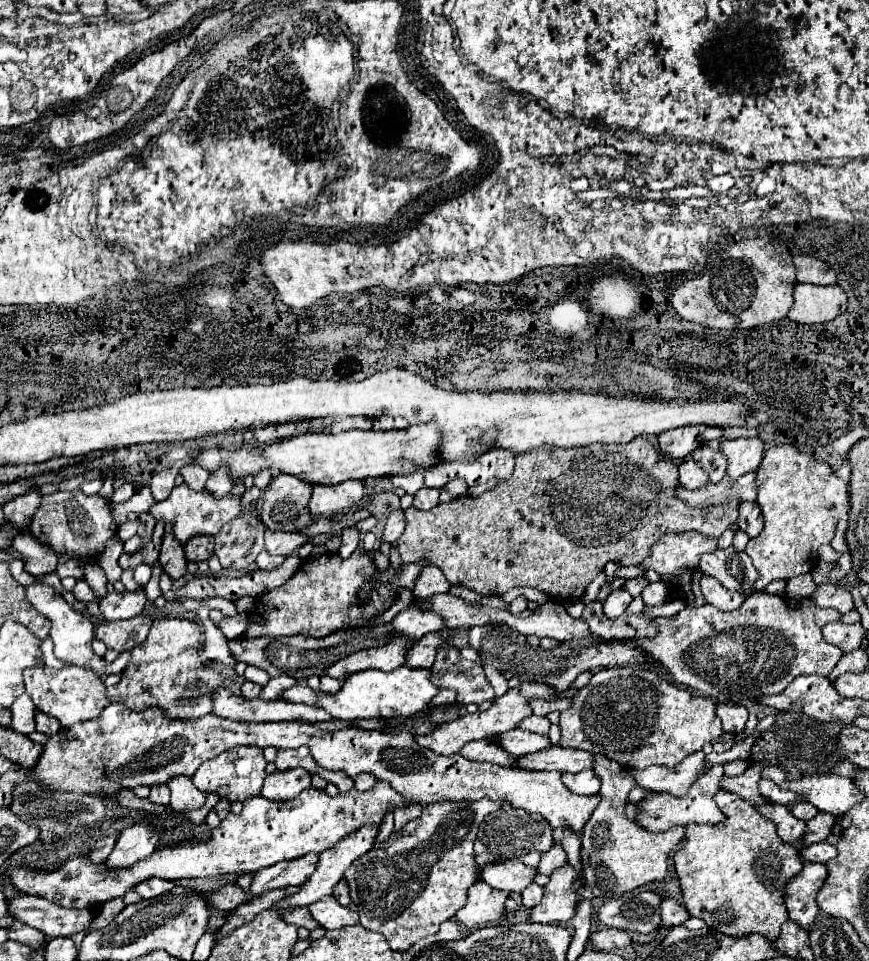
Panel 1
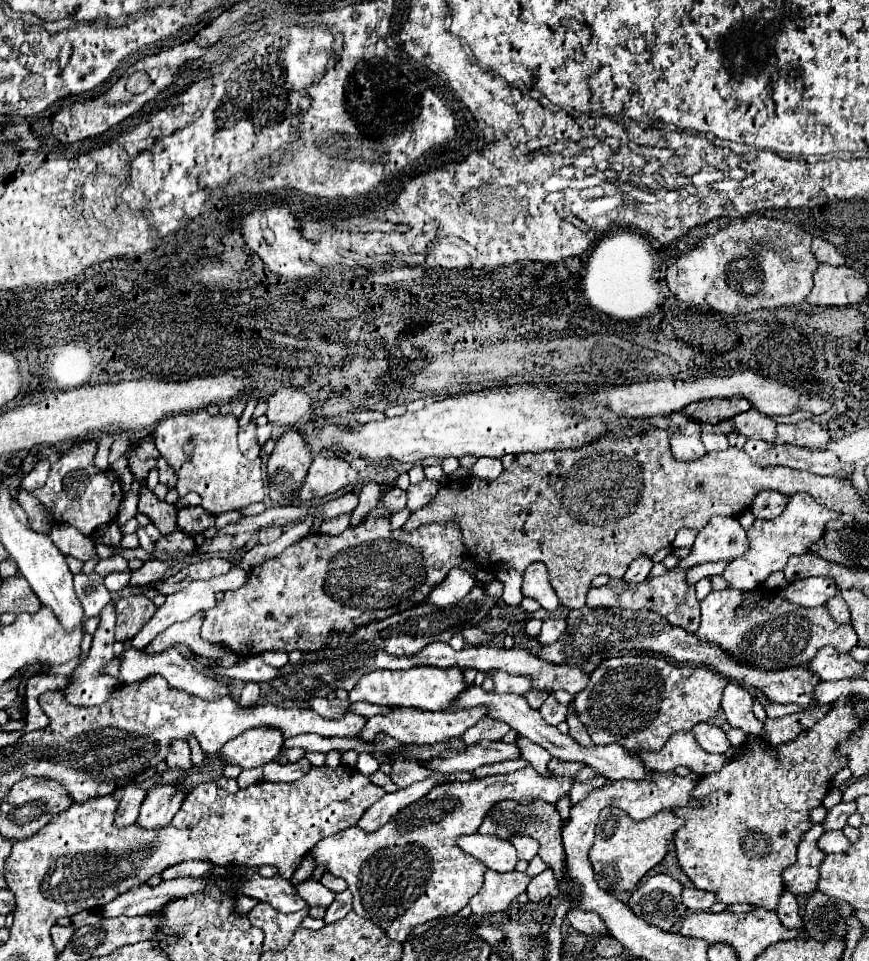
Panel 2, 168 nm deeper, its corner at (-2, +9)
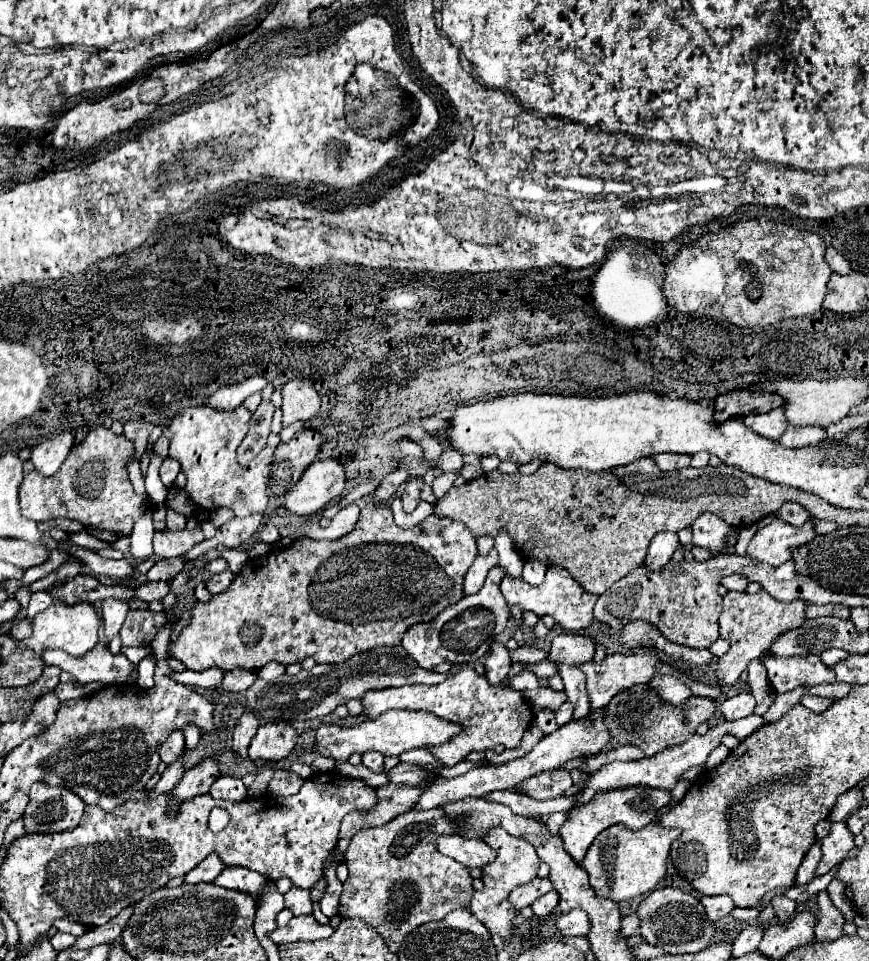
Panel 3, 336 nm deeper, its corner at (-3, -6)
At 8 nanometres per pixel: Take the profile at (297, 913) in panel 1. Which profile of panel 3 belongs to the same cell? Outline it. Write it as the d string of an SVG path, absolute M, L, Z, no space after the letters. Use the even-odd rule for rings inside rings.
M225 868L217 880L217 886L229 888L229 890L241 890L243 894L249 894L251 898L261 898L265 890L265 878L257 876L257 872L247 868Z

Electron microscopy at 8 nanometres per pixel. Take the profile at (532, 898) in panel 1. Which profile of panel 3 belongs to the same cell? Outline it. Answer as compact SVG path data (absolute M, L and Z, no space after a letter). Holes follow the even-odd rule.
M551 890L551 892L547 892L545 896L537 898L537 900L531 904L531 910L533 910L535 916L543 918L543 916L549 916L551 912L555 912L555 910L557 910L557 904L559 904L559 894L557 894L557 890Z

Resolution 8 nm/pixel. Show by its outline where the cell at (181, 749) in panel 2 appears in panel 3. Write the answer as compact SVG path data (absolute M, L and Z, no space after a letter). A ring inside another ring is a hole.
M177 730L165 740L165 744L161 744L159 756L165 762L165 766L169 766L173 764L173 760L181 760L183 754L185 754L185 738L183 738L183 732Z

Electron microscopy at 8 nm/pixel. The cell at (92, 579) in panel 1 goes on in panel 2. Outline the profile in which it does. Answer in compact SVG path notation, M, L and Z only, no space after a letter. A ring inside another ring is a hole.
M54 525L54 531L50 531L52 541L56 541L56 547L60 547L60 551L64 555L72 555L76 559L90 559L96 549L94 549L94 541L90 537L86 537L84 533L78 533L76 527L70 525Z

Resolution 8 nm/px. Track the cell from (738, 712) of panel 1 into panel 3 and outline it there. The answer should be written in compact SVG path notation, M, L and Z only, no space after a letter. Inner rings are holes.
M739 692L731 698L727 698L721 706L721 712L723 712L723 718L725 720L741 720L741 718L747 718L753 714L753 708L755 708L755 698L751 692Z

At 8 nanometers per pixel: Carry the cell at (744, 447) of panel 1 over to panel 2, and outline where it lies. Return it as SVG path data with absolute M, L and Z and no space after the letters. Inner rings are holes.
M756 409L734 415L734 423L736 431L746 439L762 439L762 441L776 439L776 421Z

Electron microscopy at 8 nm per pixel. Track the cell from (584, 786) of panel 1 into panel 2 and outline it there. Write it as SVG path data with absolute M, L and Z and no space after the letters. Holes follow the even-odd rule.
M550 759L548 763L548 771L554 773L554 775L576 775L578 771L582 769L582 765L576 765L576 763L570 763L570 761L560 761L560 759Z

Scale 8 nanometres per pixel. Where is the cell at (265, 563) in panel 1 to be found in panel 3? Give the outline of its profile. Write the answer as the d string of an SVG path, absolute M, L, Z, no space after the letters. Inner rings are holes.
M265 524L263 528L261 528L261 540L265 542L265 544L275 544L277 540L279 540L279 530L273 526L273 524Z

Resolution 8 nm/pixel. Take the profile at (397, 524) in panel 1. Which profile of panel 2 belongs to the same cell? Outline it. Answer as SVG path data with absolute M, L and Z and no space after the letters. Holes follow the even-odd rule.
M424 479L418 485L410 485L408 487L408 509L416 511L424 507L428 501L432 501L432 497L436 497L440 487L442 485L436 479Z

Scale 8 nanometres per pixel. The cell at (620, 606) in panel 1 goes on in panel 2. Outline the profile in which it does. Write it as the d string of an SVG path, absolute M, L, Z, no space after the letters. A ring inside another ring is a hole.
M640 555L640 557L636 557L636 559L630 563L630 567L628 567L626 575L624 575L624 581L628 581L628 583L644 581L644 577L648 577L652 565L654 565L654 561L652 561L650 555Z

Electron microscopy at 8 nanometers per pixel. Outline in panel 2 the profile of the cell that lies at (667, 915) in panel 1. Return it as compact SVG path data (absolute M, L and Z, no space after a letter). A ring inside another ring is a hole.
M690 887L690 889L684 889L682 901L692 911L704 911L704 909L710 909L716 903L716 893Z

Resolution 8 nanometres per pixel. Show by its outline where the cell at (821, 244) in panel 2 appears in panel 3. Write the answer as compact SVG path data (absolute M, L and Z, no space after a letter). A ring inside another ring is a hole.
M827 254L827 262L829 262L831 270L837 274L849 274L851 272L849 262L841 254Z

